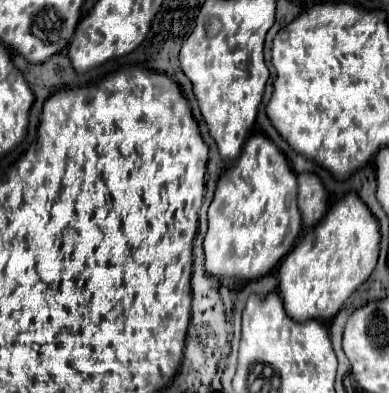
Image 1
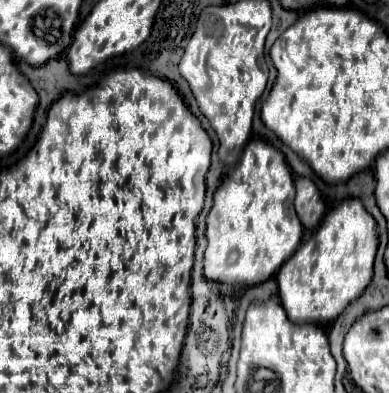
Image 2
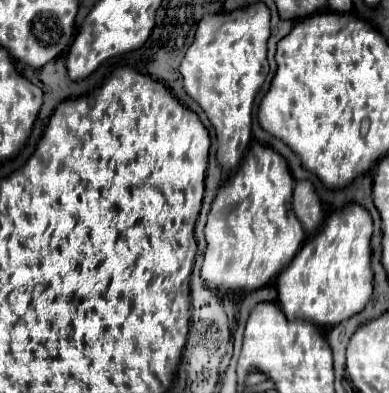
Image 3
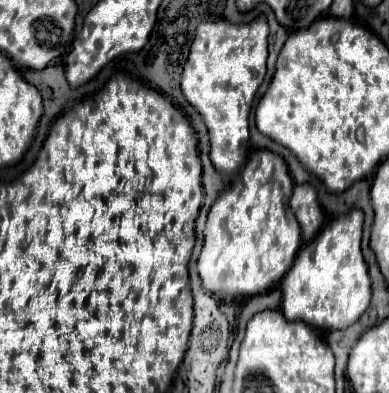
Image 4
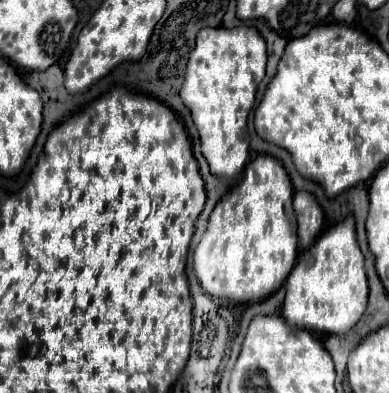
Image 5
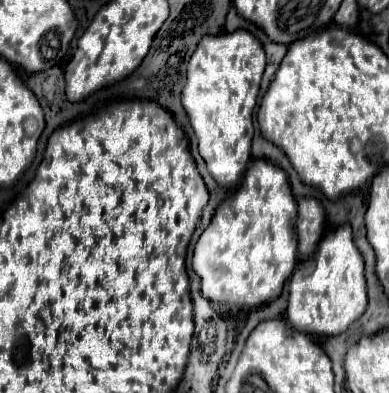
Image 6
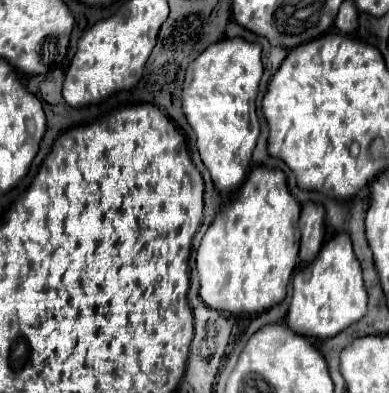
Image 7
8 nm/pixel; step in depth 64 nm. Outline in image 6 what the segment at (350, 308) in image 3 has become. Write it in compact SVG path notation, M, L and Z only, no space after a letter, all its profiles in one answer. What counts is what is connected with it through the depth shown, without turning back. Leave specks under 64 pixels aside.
M350 224L338 226L334 232L326 234L318 250L300 262L290 278L290 298L286 308L286 320L292 328L304 334L316 336L336 336L348 330L366 310L366 280L364 280L364 260L352 240Z

